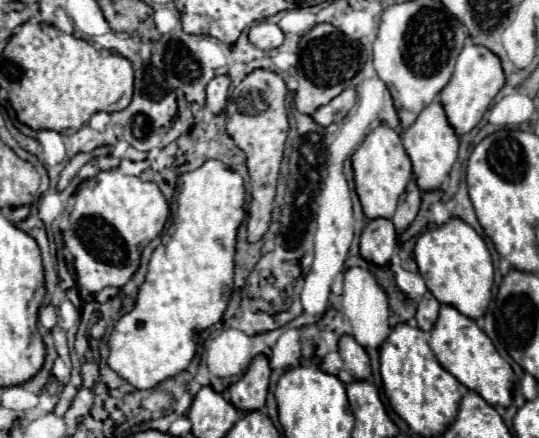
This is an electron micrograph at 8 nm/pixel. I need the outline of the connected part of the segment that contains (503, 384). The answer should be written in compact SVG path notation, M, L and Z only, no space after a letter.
M441 305L439 319L435 321L431 329L429 347L433 349L437 361L443 369L447 369L459 383L463 383L467 389L477 391L489 405L493 407L509 407L513 397L513 385L515 385L515 373L511 365L495 351L491 339L477 327L477 323L463 313L459 313L451 305Z

